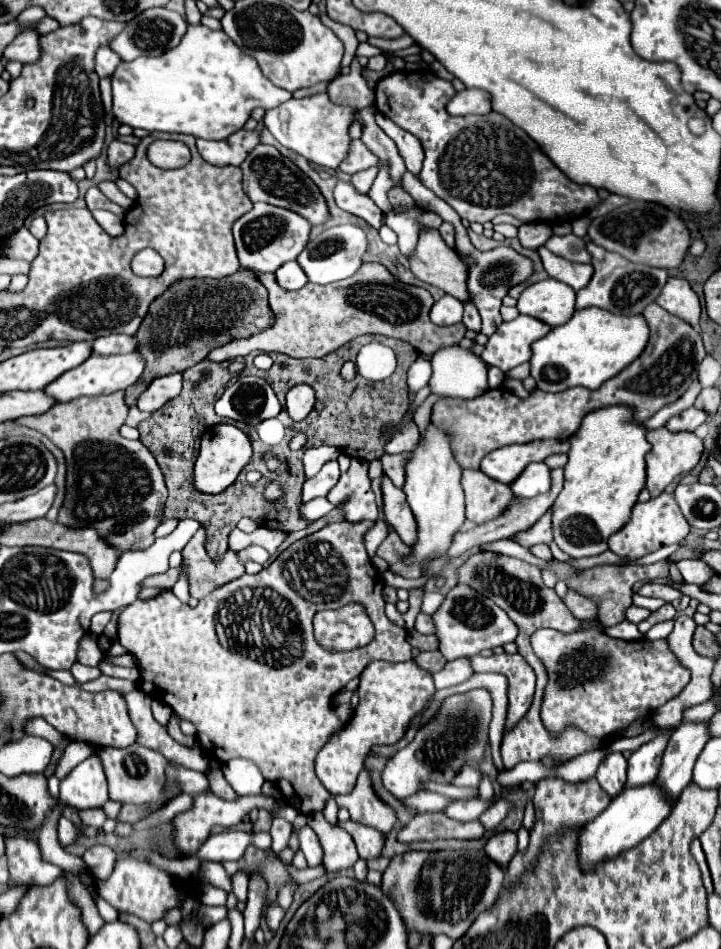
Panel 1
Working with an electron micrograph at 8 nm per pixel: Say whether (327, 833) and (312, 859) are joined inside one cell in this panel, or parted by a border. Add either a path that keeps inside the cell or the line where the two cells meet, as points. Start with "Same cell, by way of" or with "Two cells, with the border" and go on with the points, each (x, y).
Two cells, with the border (307, 825), (309, 825), (314, 830), (314, 833), (317, 835), (320, 847), (322, 848), (322, 860), (320, 865)

